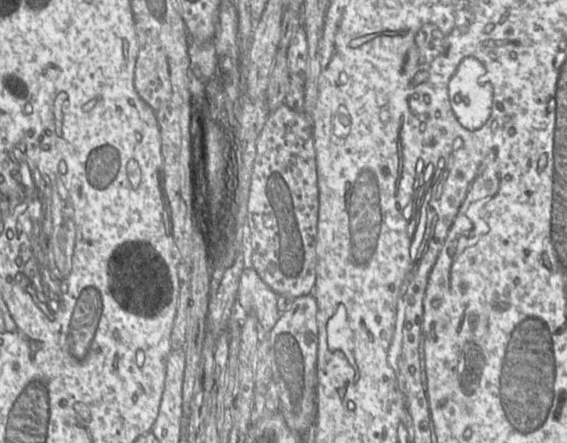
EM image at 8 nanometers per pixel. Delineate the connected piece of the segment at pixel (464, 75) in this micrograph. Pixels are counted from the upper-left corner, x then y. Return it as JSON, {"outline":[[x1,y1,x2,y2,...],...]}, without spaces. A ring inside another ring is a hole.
{"outline":[[474,57,464,58,448,84,452,110,468,130,478,130,488,121,493,103,493,85,486,66]]}

